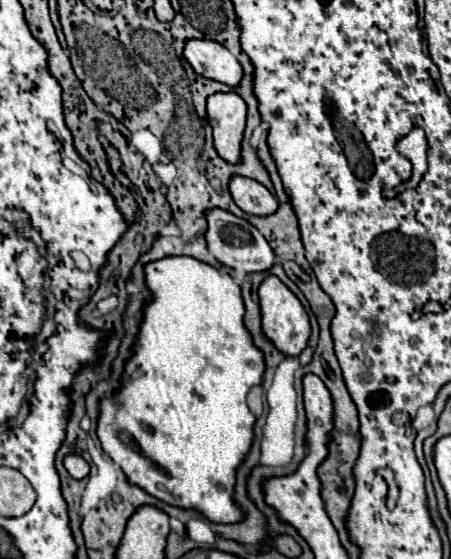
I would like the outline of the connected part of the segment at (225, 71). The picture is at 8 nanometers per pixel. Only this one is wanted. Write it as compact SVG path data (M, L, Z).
M187 40L183 58L201 76L223 82L231 88L237 88L241 78L243 78L243 66L219 42L213 42L213 40Z

